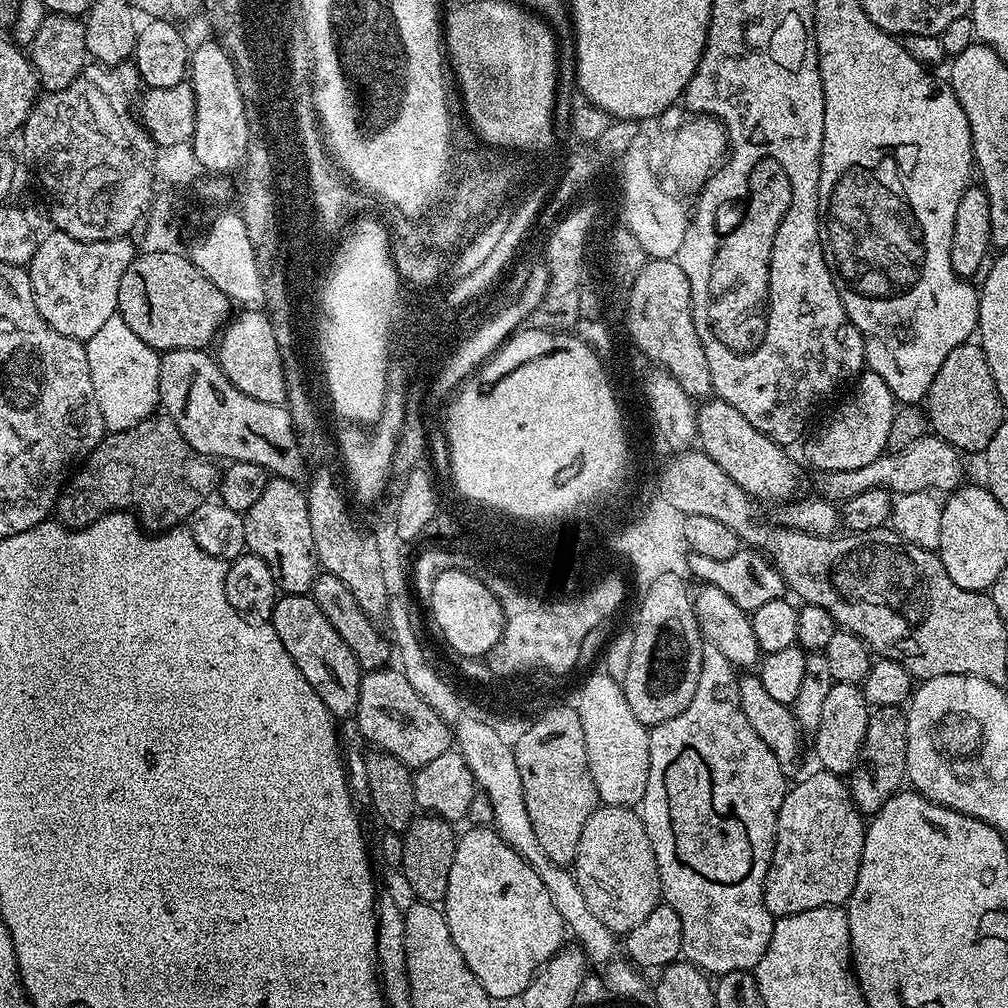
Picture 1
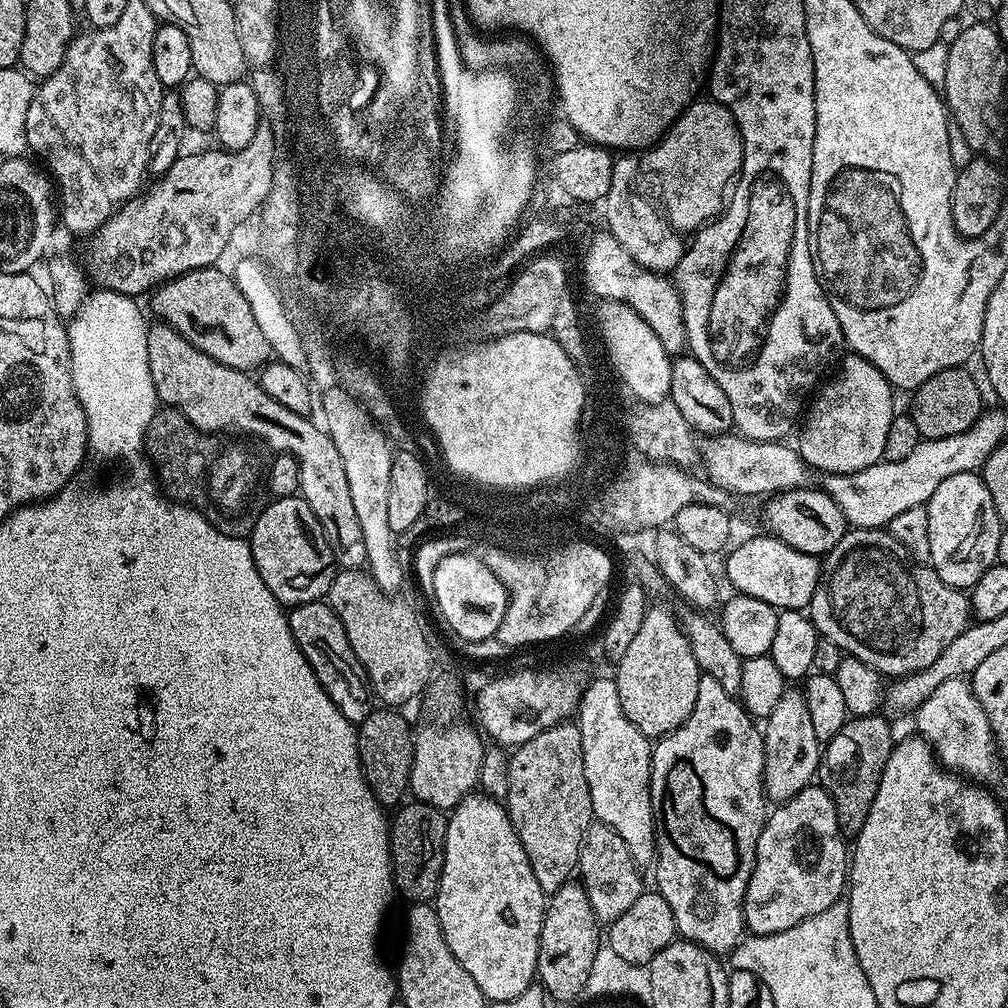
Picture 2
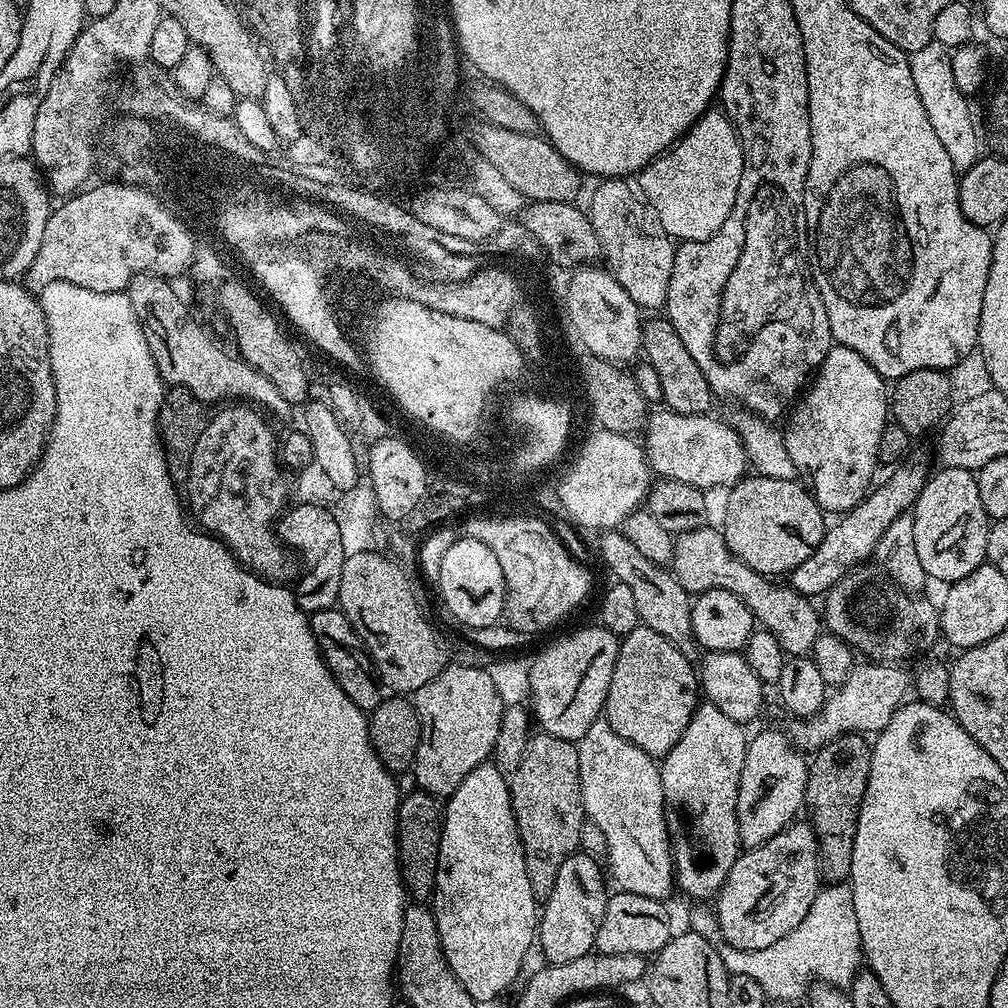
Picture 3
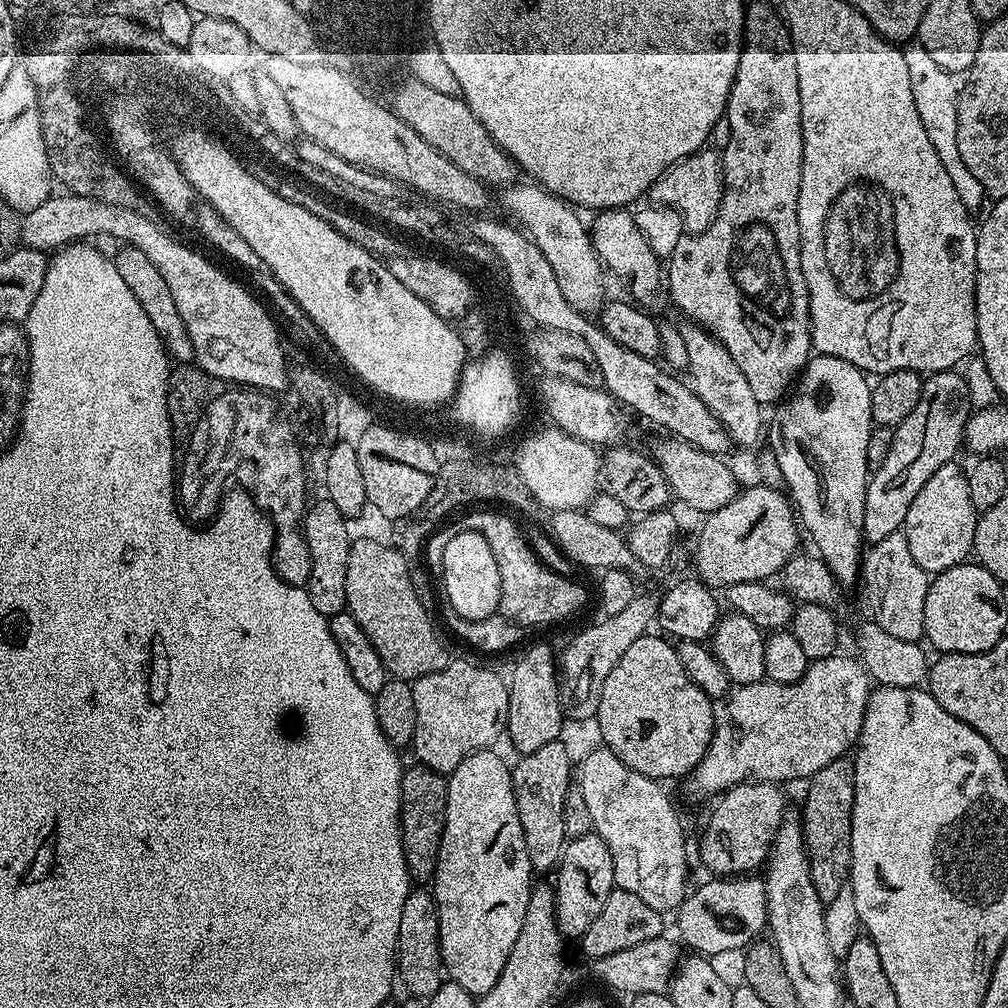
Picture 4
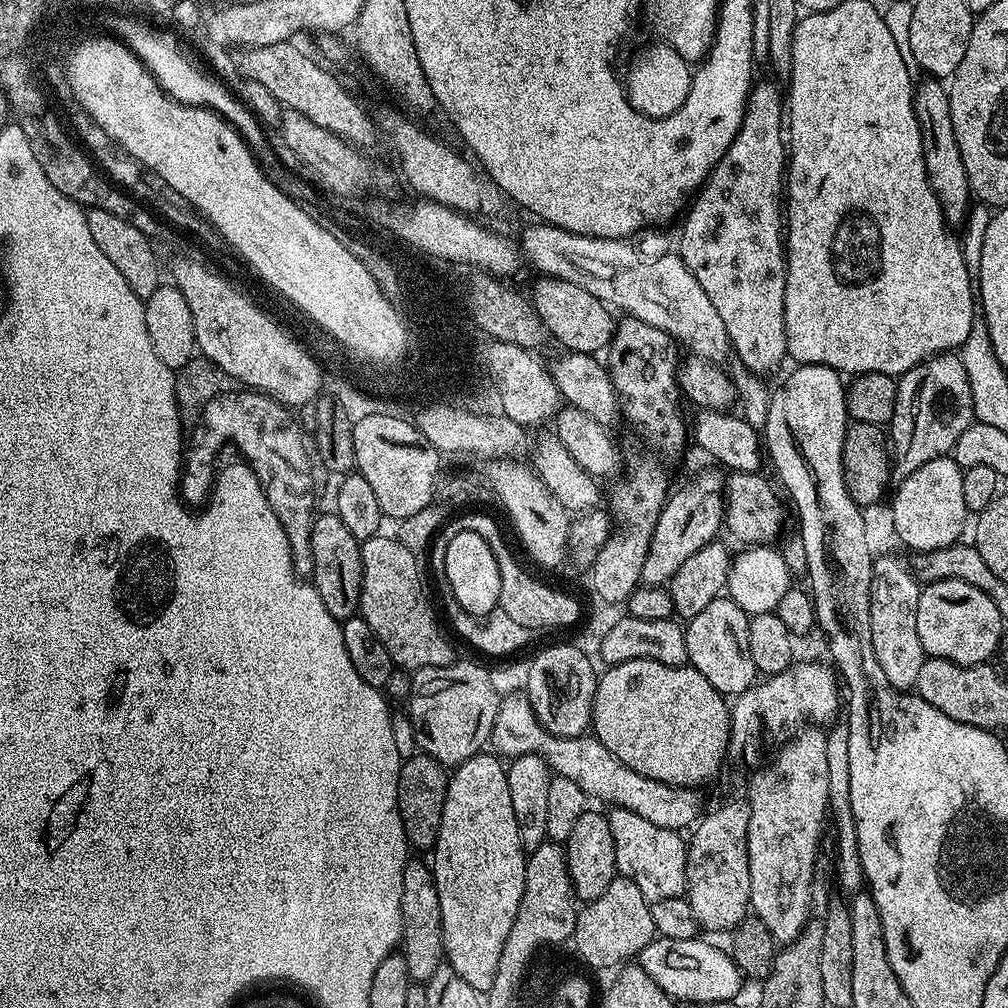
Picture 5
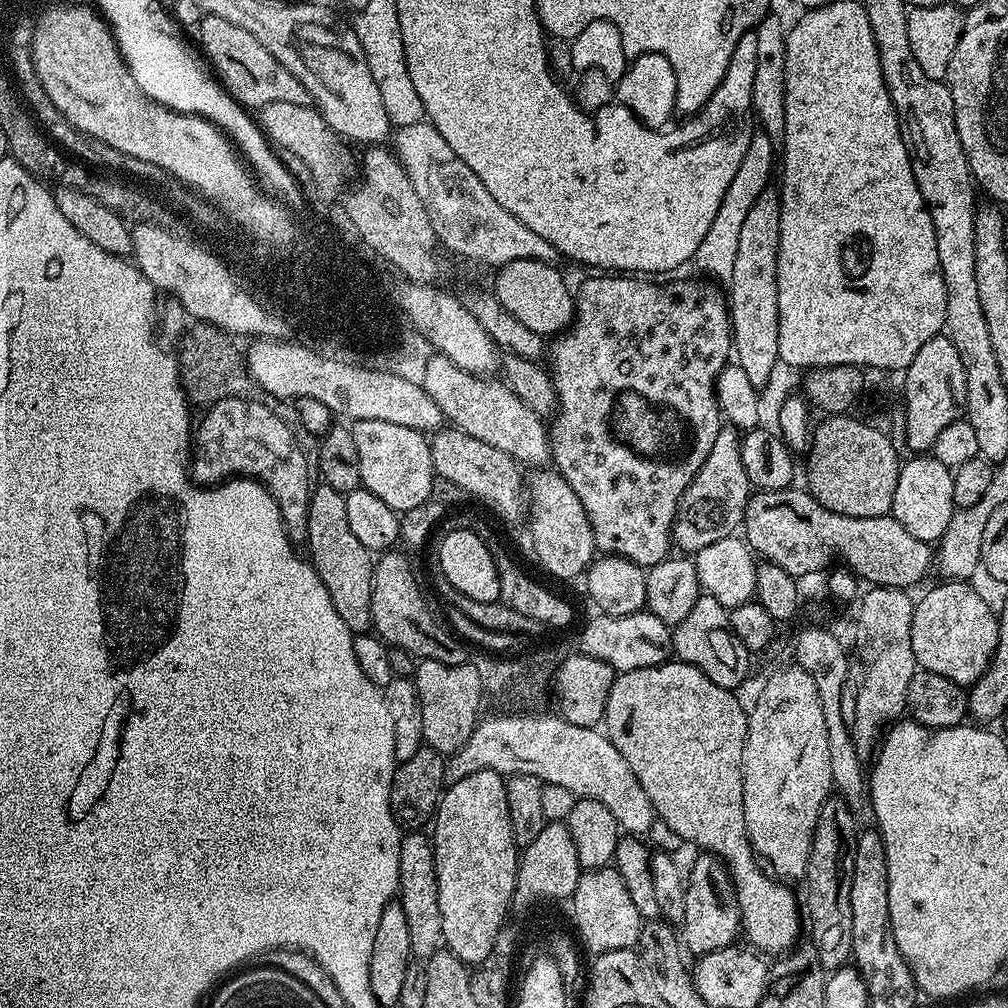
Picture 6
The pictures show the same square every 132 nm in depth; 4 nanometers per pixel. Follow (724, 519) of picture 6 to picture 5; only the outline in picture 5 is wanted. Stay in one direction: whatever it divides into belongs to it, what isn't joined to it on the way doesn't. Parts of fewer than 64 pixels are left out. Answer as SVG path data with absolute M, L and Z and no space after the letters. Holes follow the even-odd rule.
M700 472L696 480L689 482L669 495L662 514L652 531L650 546L646 550L646 562L642 562L641 581L647 587L659 588L667 585L678 574L678 566L693 554L698 554L702 546L713 543L725 527L724 486L726 480L716 472Z

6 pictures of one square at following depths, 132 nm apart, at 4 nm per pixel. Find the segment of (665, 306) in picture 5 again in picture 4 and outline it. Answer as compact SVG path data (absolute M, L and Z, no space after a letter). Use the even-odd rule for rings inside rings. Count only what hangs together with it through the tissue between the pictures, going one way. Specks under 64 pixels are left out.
M684 322L679 325L682 338L689 350L689 364L687 366L687 375L690 374L690 383L692 389L710 406L714 418L722 422L722 426L730 434L733 445L744 448L752 448L760 439L766 436L766 412L754 398L754 390L750 390L750 382L746 382L746 374L730 358L726 346L718 342L699 324Z

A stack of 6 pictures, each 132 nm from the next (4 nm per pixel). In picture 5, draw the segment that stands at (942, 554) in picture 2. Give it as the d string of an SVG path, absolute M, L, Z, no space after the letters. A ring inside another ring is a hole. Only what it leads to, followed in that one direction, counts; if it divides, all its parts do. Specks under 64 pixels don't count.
M951 455L934 458L926 466L918 466L914 474L895 485L892 496L892 528L896 536L912 548L913 553L942 550L957 543L964 532L970 513L962 495L964 469Z

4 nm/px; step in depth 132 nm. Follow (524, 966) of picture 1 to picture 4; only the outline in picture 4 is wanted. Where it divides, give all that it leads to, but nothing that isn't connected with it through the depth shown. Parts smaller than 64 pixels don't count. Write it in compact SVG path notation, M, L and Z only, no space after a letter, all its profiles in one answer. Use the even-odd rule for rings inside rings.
M485 750L470 754L447 777L448 797L446 798L446 822L442 830L442 842L438 850L438 862L434 877L434 895L436 897L436 909L438 910L438 922L440 923L440 958L442 968L450 975L451 983L462 986L473 998L484 996L494 982L502 974L502 966L506 966L506 958L510 958L510 950L518 939L518 933L522 931L522 918L526 918L526 902L530 902L530 894L534 887L534 873L530 854L526 850L526 838L522 834L522 822L518 822L518 806L514 802L514 786L512 785L512 770L509 761L504 761L496 753L496 750Z

